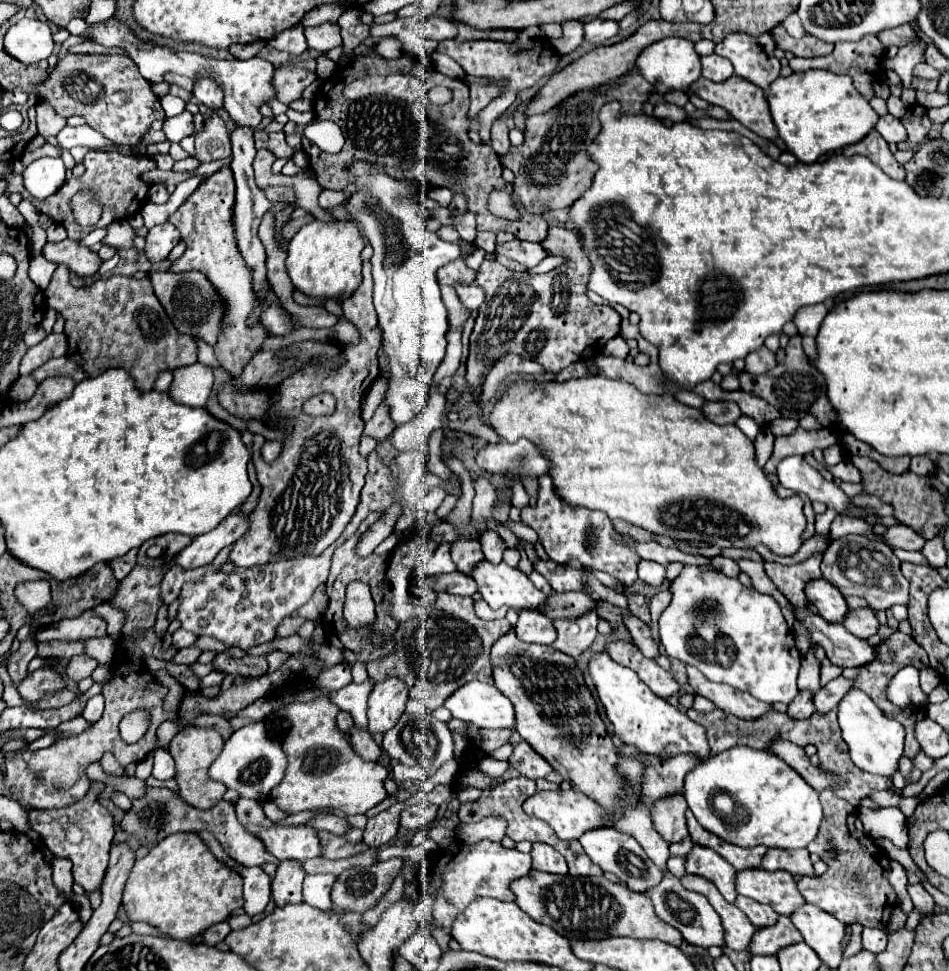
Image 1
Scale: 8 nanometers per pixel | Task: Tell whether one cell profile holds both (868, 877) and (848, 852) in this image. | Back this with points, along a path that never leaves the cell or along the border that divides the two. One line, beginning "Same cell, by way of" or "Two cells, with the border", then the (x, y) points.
Same cell, by way of (855, 867)

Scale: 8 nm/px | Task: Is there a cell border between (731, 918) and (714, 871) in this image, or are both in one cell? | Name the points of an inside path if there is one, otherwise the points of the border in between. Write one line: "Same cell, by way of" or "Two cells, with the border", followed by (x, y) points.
Two cells, with the border (687, 873), (701, 877), (705, 881), (710, 881), (728, 902), (735, 904)

